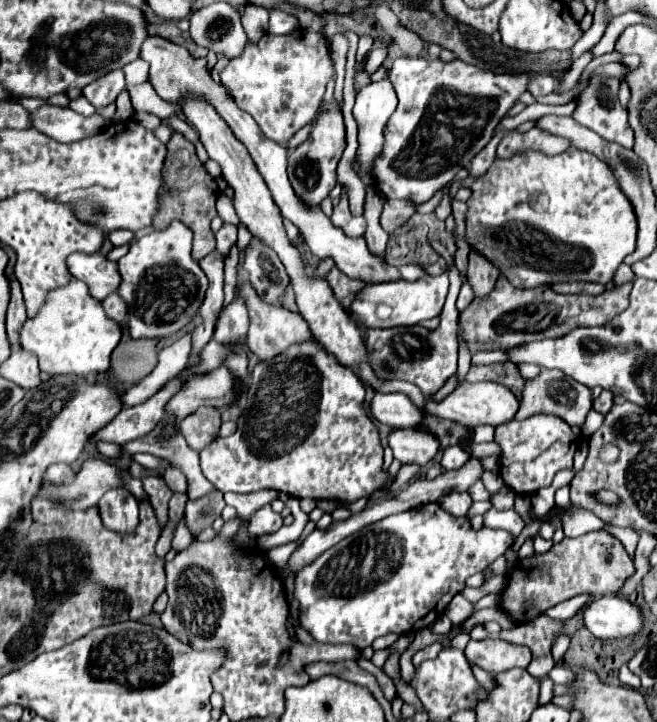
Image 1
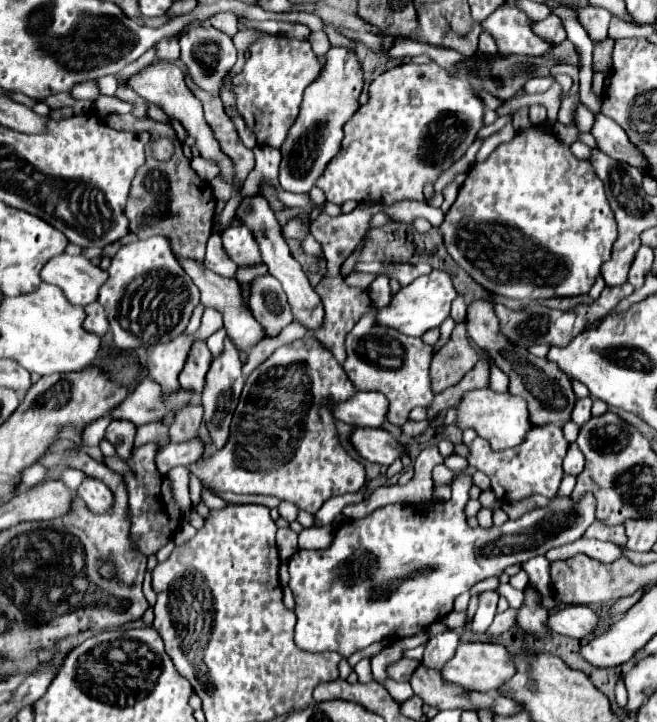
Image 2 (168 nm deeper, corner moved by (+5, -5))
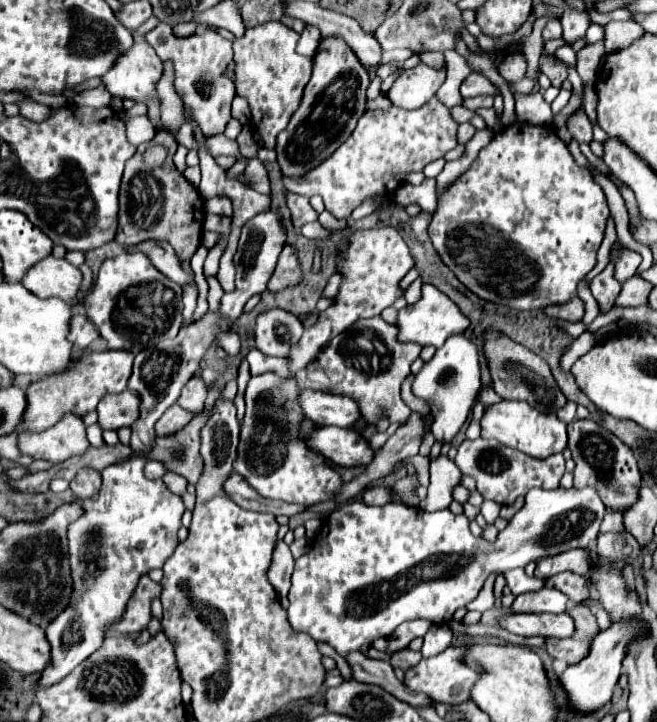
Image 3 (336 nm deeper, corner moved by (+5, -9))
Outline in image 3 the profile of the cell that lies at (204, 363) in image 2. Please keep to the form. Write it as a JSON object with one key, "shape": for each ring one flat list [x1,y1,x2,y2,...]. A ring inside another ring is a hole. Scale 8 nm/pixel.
{"shape":[[190,379,190,383,186,383,186,387,182,389,180,397,178,397,178,405,184,407,190,413,200,413,204,409,204,401,206,401,206,385,202,379]]}

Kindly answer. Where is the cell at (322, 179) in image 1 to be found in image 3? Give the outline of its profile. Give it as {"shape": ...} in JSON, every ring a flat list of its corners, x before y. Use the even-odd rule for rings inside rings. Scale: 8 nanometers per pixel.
{"shape":[[322,37,314,55,312,79,304,89,304,97,288,127,278,135,276,153,282,175,302,177,310,167,328,159,356,129,360,115,366,111,366,89,370,77,366,67,354,55,342,37]]}

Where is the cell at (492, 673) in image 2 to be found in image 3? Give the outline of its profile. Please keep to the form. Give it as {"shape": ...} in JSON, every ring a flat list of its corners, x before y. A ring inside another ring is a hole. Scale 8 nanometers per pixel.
{"shape":[[448,647,444,653,440,653,436,657,422,659,418,665,410,667,404,673,404,685,410,691,426,693,434,701,442,701,442,703,450,703,450,705,468,701,470,685,474,685,474,669,466,669,466,665,462,665,462,649,464,647]]}

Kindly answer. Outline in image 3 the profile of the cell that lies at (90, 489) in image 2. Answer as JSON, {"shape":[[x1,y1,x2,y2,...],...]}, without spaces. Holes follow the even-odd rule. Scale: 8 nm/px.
{"shape":[[82,467,78,475,70,481,70,489,76,497,94,497,94,493,98,493,100,489,100,483,100,471,92,467]]}

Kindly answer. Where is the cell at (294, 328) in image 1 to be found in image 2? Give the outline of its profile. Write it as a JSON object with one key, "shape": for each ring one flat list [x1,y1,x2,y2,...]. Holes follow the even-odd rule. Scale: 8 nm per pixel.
{"shape":[[178,257,182,261,182,267,186,269,186,273,192,277,192,281,198,285,200,289,200,301,206,305,206,307,214,307,222,313,224,317,224,327,228,331,228,335,232,337,232,341,236,343,236,347,240,351,248,351,252,349,254,345,258,345,264,337,266,337,266,331,264,327,254,319,254,315,250,313,250,307,244,303,244,295,242,295,242,287,236,279,230,279,230,277,222,277,222,275,216,275,212,273,210,269,204,267,204,263,200,261,186,261,182,257]]}

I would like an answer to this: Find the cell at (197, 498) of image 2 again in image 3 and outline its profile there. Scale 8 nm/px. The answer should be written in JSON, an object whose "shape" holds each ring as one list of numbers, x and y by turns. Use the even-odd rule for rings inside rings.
{"shape":[[166,473,163,477,163,481,167,485,168,489,174,494,182,495,187,491,188,481,177,473]]}

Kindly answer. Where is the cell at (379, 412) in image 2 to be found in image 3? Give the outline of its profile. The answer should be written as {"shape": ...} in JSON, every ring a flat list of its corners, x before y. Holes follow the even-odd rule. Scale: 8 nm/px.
{"shape":[[300,391,298,405,306,419,318,423,318,425,336,425,336,427,350,427,354,425,354,419,358,421,360,411,358,405,354,405,354,399,342,397,342,395,330,395,330,393,318,393,318,391]]}

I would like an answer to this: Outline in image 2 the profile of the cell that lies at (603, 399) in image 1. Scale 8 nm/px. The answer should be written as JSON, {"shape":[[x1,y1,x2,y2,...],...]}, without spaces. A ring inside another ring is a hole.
{"shape":[[590,397,578,399,576,407,574,407,574,413,572,413,572,421,576,425,582,425,582,423,588,423,590,417,592,417,592,399]]}

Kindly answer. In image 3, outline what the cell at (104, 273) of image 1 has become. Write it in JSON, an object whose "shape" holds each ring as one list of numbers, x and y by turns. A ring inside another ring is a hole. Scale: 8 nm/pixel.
{"shape":[[48,255,34,263,20,283,36,297,58,297,66,303,74,303,80,281,82,273,78,267,70,265,66,259]]}

